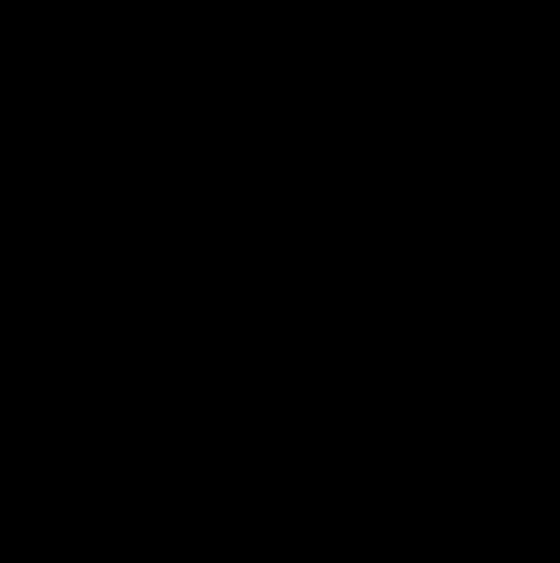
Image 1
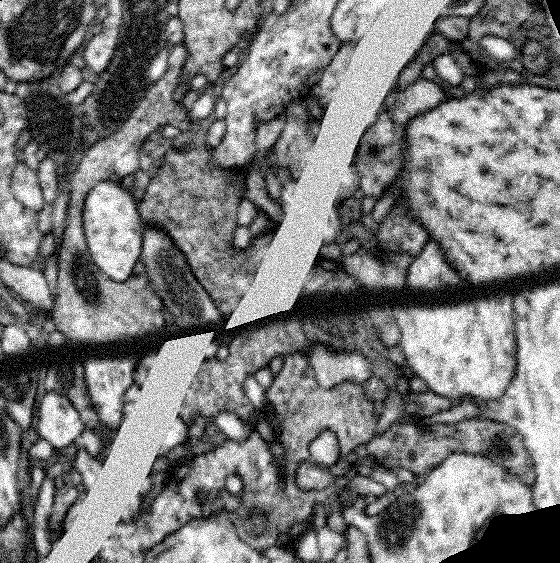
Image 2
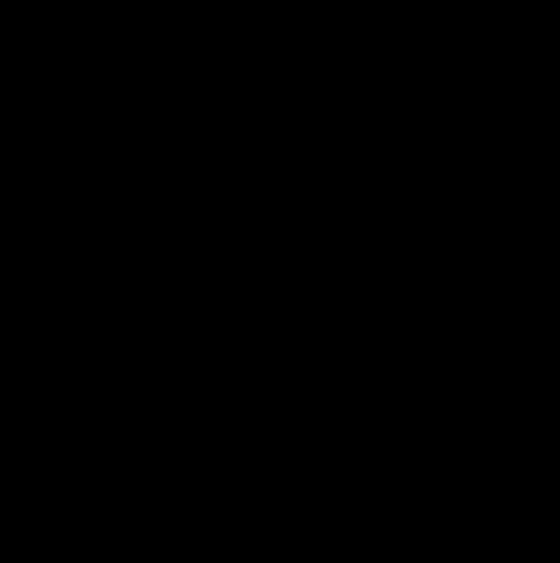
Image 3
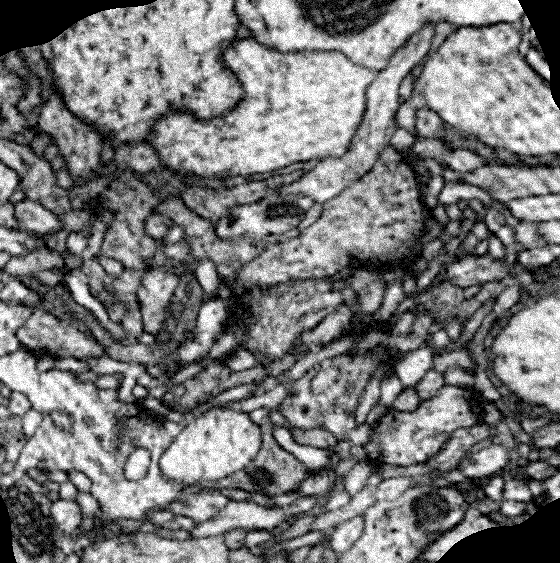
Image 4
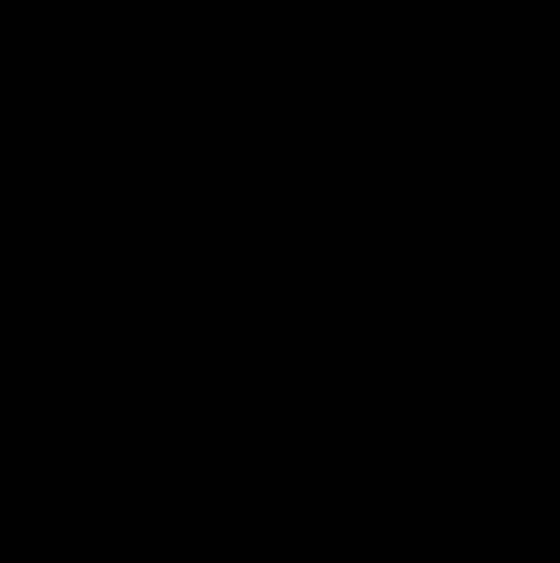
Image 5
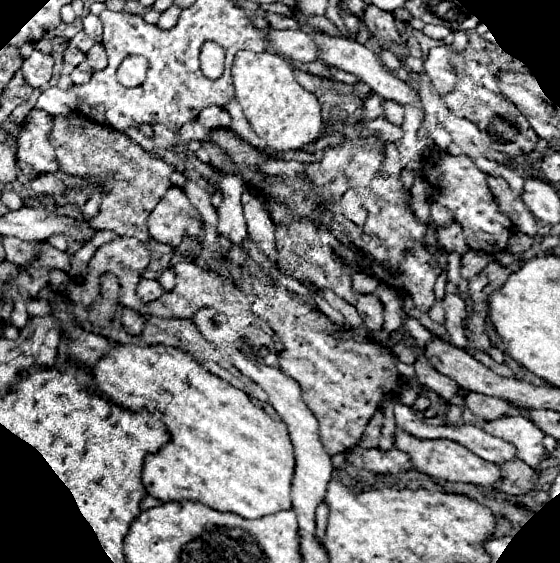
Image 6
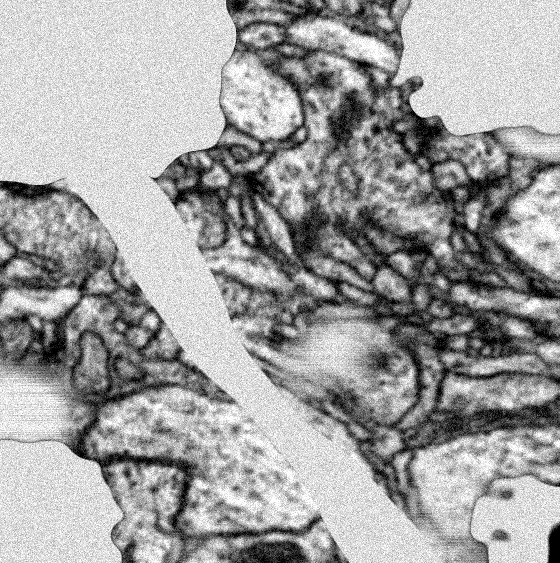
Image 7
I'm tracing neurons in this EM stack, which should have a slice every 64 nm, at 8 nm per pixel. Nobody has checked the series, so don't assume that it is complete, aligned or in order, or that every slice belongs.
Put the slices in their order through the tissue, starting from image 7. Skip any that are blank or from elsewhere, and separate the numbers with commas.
7, 6, 4, 2

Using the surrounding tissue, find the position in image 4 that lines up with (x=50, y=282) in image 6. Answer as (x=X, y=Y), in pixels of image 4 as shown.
(x=67, y=197)

